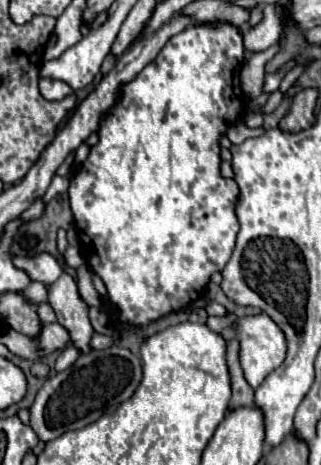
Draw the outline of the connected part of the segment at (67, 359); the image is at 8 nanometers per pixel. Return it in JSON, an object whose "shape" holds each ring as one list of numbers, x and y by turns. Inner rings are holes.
{"shape":[[74,346,66,347,55,362,56,371,64,371,65,369,71,367,79,355,80,351]]}

